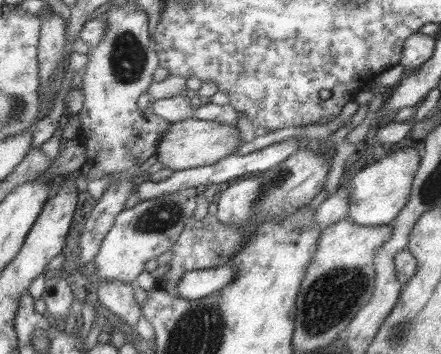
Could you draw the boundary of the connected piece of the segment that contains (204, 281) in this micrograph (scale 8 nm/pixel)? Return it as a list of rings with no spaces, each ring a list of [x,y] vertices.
[[[224,262],[215,268],[184,272],[174,289],[182,299],[200,299],[219,291],[224,285],[230,284],[233,279],[234,268],[232,268],[232,264]]]

